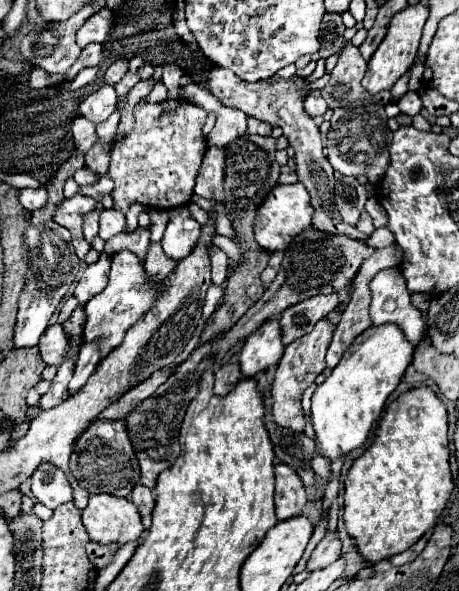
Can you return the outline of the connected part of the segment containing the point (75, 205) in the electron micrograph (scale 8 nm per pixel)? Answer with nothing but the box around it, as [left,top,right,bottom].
[54,194,98,260]

